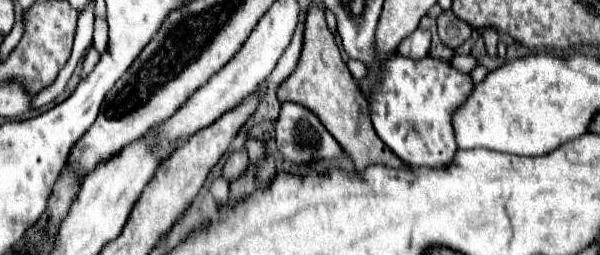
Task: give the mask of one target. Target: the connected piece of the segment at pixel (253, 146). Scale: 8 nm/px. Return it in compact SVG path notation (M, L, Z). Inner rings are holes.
M248 137L246 139L246 151L250 155L250 161L260 161L262 155L264 155L264 143L260 139L254 139L254 137Z

